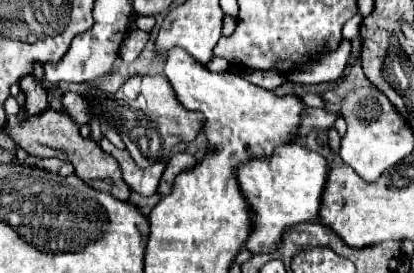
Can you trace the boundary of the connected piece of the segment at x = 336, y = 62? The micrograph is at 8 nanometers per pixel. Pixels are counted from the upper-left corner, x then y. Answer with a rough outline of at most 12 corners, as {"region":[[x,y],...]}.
{"region":[[347,39],[331,55],[296,68],[287,80],[337,81],[351,57]]}

